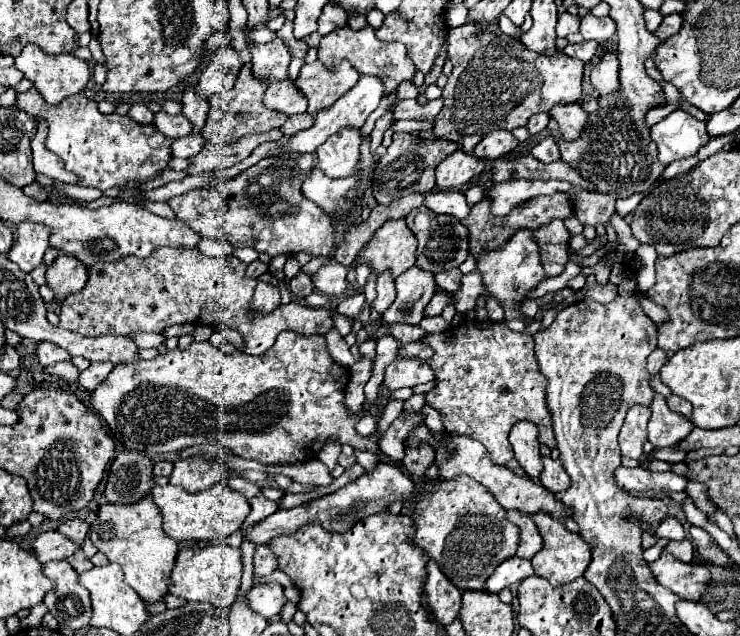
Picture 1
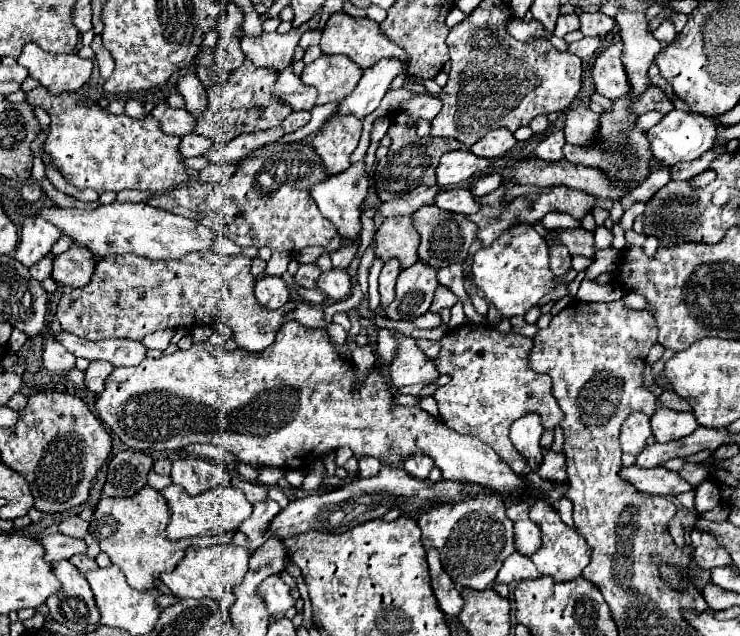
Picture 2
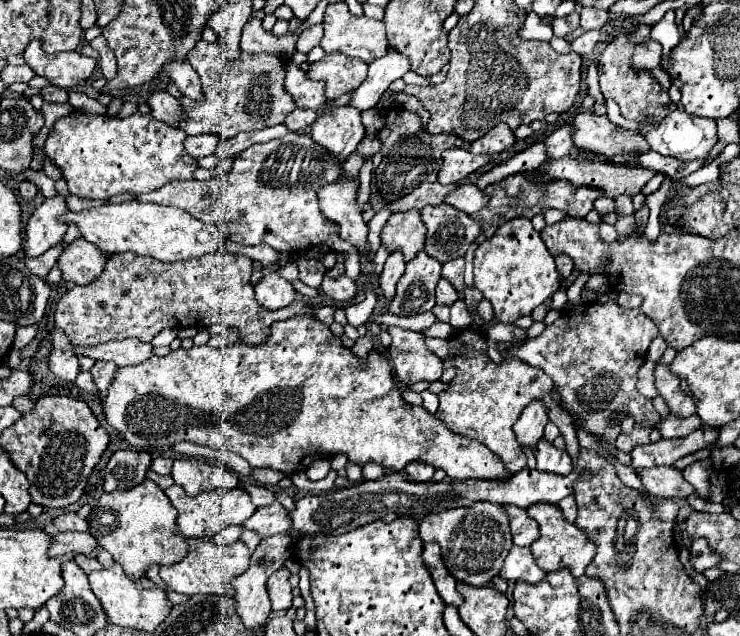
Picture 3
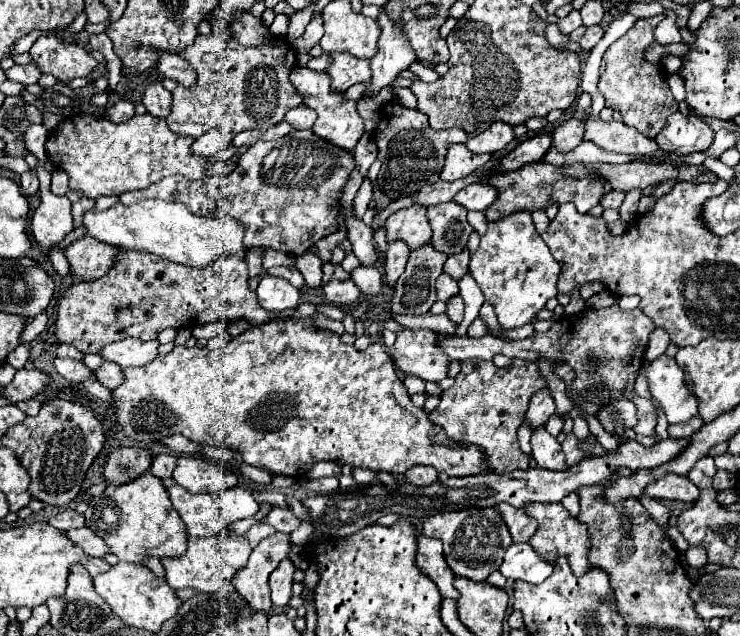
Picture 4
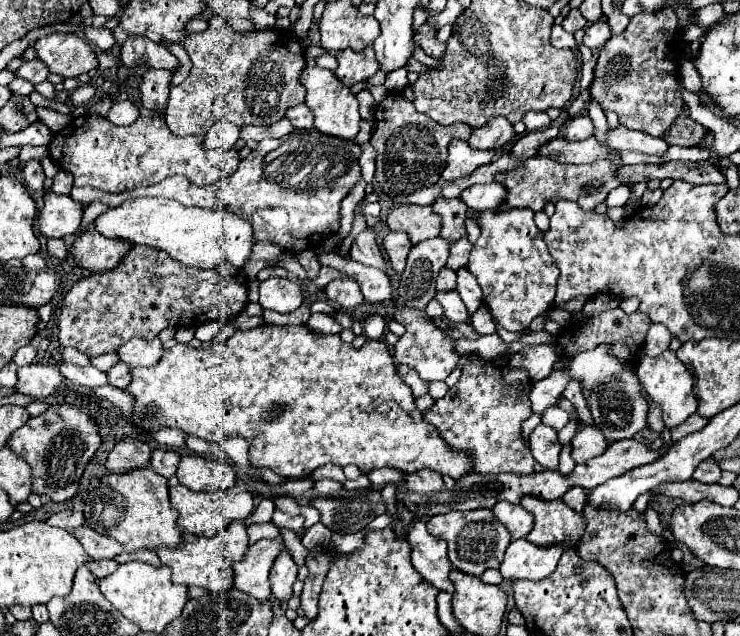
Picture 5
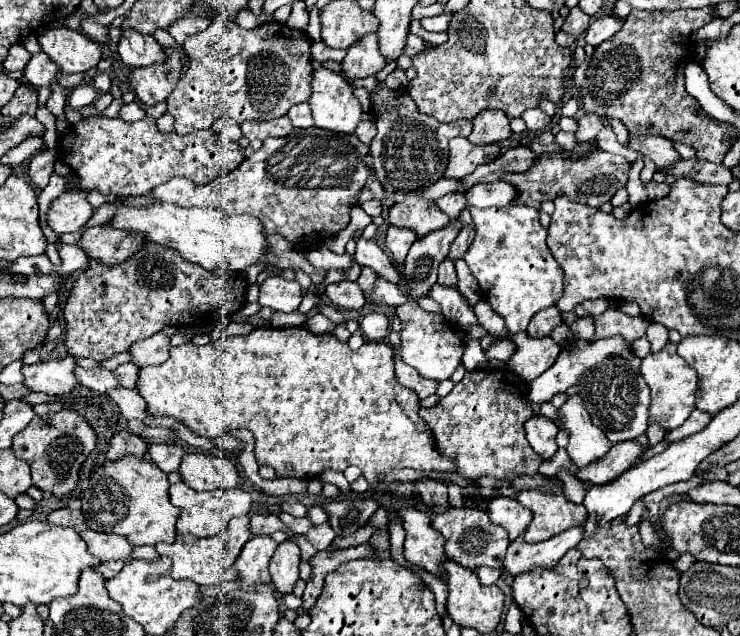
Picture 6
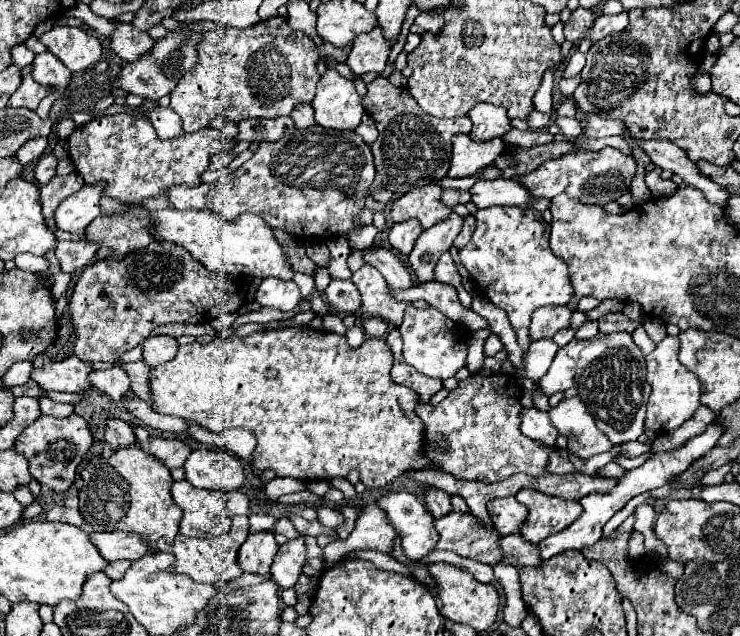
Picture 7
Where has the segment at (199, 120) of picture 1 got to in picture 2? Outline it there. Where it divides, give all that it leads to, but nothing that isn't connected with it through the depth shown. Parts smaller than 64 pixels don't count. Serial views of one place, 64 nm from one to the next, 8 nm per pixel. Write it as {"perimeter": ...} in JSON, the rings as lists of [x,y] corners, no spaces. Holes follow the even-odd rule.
{"perimeter":[[[186,72],[178,78],[178,92],[184,96],[186,100],[186,110],[196,116],[200,114],[200,110],[206,108],[208,104],[208,98],[206,98],[206,92],[204,92],[204,86],[200,84],[198,76],[194,72]]]}

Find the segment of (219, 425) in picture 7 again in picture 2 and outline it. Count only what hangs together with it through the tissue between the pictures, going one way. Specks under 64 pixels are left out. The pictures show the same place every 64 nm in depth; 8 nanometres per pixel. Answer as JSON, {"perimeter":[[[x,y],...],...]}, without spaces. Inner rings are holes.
{"perimeter":[[[290,320],[284,326],[280,326],[280,330],[276,332],[276,340],[266,350],[262,350],[262,352],[244,352],[240,348],[228,352],[228,350],[212,346],[206,340],[206,342],[200,342],[200,344],[192,344],[192,348],[186,350],[186,352],[184,350],[176,350],[174,354],[168,354],[168,356],[162,356],[162,358],[146,358],[138,366],[132,366],[132,368],[124,368],[124,366],[114,368],[114,372],[106,380],[104,392],[96,398],[96,408],[98,408],[98,414],[100,414],[102,422],[126,446],[130,446],[134,450],[144,450],[144,452],[180,450],[180,448],[184,448],[188,444],[200,442],[200,444],[214,444],[214,446],[226,448],[238,460],[242,460],[246,464],[252,464],[252,466],[270,466],[270,468],[280,468],[280,470],[306,470],[306,468],[310,468],[314,464],[314,460],[324,458],[326,454],[330,454],[330,452],[334,452],[334,450],[338,450],[342,446],[348,446],[354,452],[356,460],[360,460],[364,456],[372,456],[372,458],[378,458],[382,464],[394,464],[394,466],[402,464],[408,456],[420,452],[420,454],[428,454],[434,460],[434,464],[442,470],[444,478],[476,482],[476,484],[488,484],[488,488],[494,488],[494,492],[504,492],[504,496],[520,496],[520,492],[524,492],[524,482],[520,480],[520,476],[516,476],[508,468],[508,464],[504,464],[504,460],[500,460],[500,456],[492,448],[488,448],[482,440],[478,440],[474,436],[464,436],[464,434],[458,434],[458,432],[450,430],[442,420],[436,420],[434,416],[424,412],[420,406],[400,406],[400,404],[396,404],[382,366],[378,366],[378,364],[372,366],[368,370],[366,380],[362,384],[356,384],[356,382],[358,382],[358,378],[354,374],[354,364],[350,360],[344,360],[338,354],[338,348],[330,342],[330,336],[328,336],[328,332],[324,328],[306,328],[300,322]]]}

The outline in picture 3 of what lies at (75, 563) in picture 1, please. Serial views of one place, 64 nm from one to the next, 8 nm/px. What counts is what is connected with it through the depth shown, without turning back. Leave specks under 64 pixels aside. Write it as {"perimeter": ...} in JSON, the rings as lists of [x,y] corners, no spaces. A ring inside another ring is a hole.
{"perimeter":[[[78,554],[78,556],[74,558],[74,562],[76,562],[86,574],[96,572],[96,570],[104,570],[104,566],[102,566],[96,558],[92,558],[92,556],[82,556],[82,554]]]}

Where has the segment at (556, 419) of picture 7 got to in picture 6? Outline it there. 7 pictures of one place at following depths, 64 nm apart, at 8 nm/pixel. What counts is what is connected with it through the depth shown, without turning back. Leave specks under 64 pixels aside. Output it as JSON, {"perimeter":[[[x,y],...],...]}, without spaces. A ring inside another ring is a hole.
{"perimeter":[[[578,394],[570,396],[564,406],[558,408],[556,426],[570,434],[566,452],[578,468],[584,468],[590,462],[602,458],[612,448],[604,432],[592,424],[588,410],[584,408],[584,402]]]}

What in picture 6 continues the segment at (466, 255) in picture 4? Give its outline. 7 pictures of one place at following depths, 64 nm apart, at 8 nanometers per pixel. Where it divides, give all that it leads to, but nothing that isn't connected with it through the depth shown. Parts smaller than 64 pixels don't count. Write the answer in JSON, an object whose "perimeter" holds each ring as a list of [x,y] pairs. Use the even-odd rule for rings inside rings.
{"perimeter":[[[466,224],[466,226],[460,230],[460,234],[456,236],[456,240],[452,242],[448,256],[450,256],[452,260],[462,258],[464,252],[466,252],[466,248],[468,248],[468,244],[472,242],[472,236],[474,236],[474,226],[472,226],[472,224]]]}

